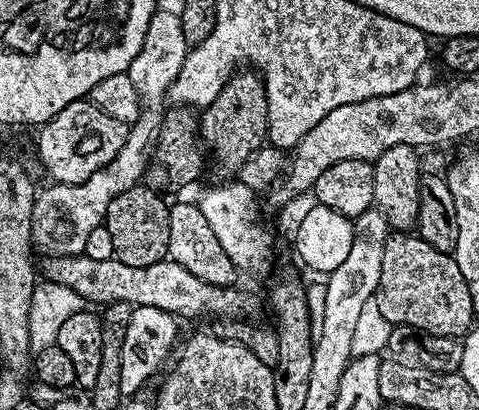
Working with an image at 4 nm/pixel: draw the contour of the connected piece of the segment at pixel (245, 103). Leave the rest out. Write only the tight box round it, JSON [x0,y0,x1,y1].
[198,71,269,171]

